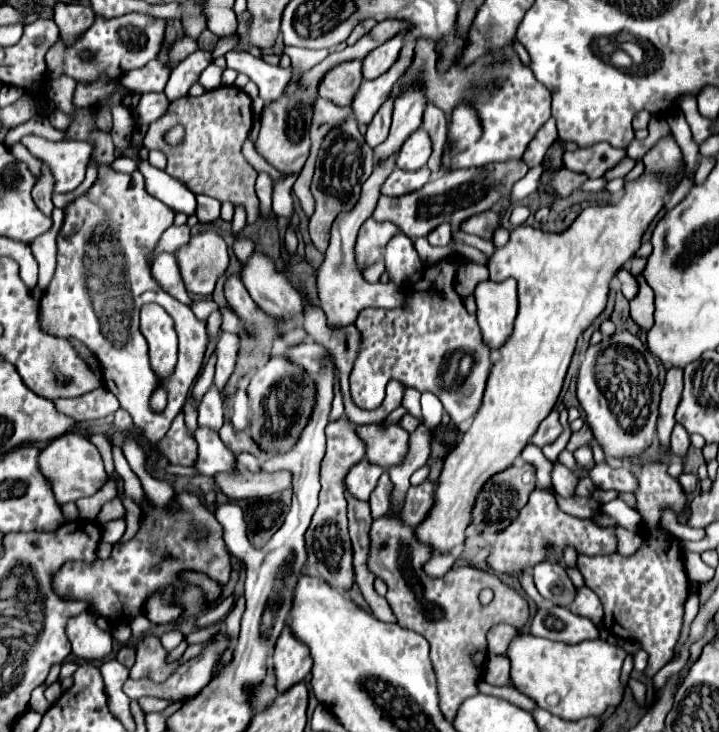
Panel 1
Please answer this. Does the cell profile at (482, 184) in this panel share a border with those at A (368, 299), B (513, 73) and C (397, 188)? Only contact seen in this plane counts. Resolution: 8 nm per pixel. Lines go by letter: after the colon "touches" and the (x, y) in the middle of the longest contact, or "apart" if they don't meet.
A: touches (375, 205)
B: touches (485, 165)
C: touches (407, 193)

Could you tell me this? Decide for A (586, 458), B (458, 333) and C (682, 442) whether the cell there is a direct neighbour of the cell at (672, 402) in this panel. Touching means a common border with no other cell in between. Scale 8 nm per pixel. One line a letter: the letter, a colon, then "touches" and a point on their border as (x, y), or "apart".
A: apart
B: apart
C: touches (670, 432)

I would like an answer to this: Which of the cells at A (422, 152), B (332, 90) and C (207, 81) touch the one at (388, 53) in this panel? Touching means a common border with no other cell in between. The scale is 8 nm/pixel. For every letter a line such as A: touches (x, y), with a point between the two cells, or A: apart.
A: apart
B: touches (361, 71)
C: apart

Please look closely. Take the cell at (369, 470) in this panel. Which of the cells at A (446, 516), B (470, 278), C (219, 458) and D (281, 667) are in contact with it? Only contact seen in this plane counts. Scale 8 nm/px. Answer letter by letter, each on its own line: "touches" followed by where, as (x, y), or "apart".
A: apart
B: apart
C: apart
D: apart

